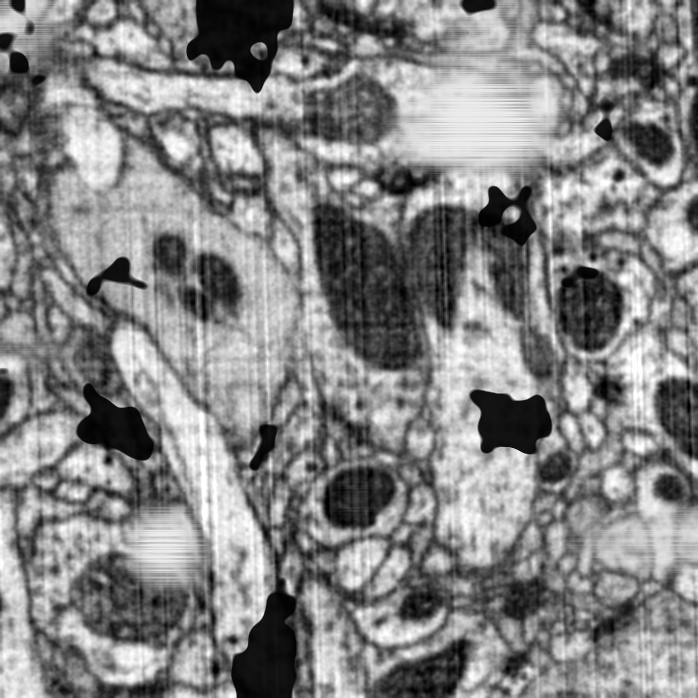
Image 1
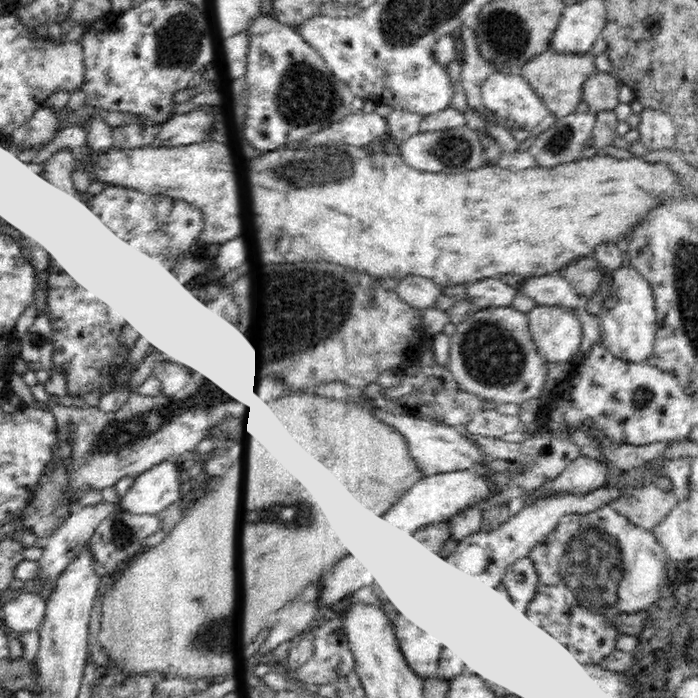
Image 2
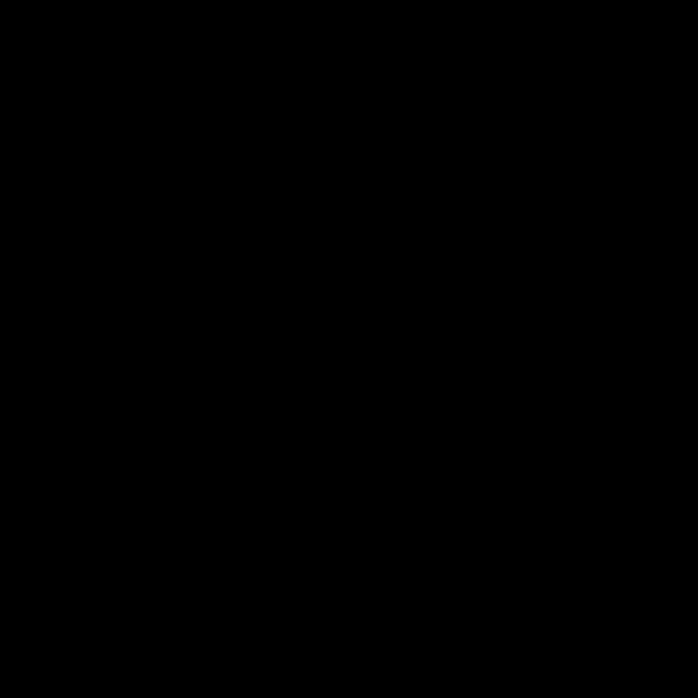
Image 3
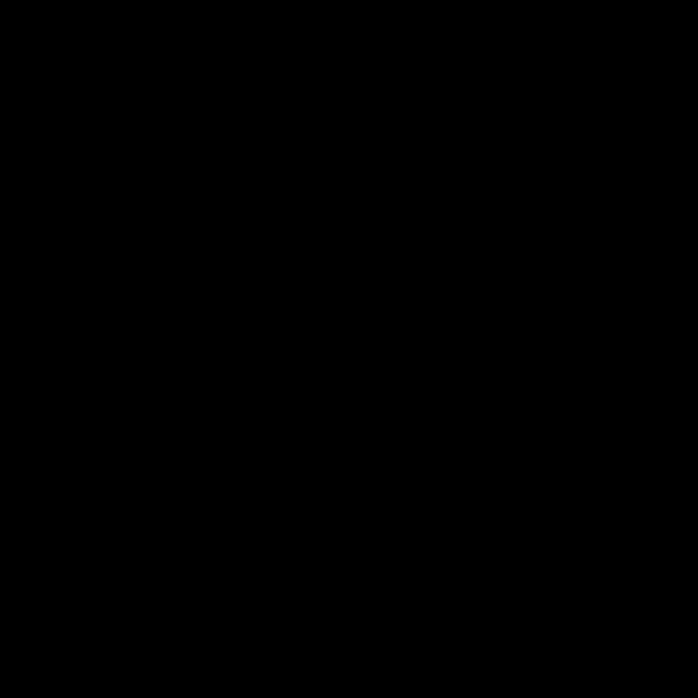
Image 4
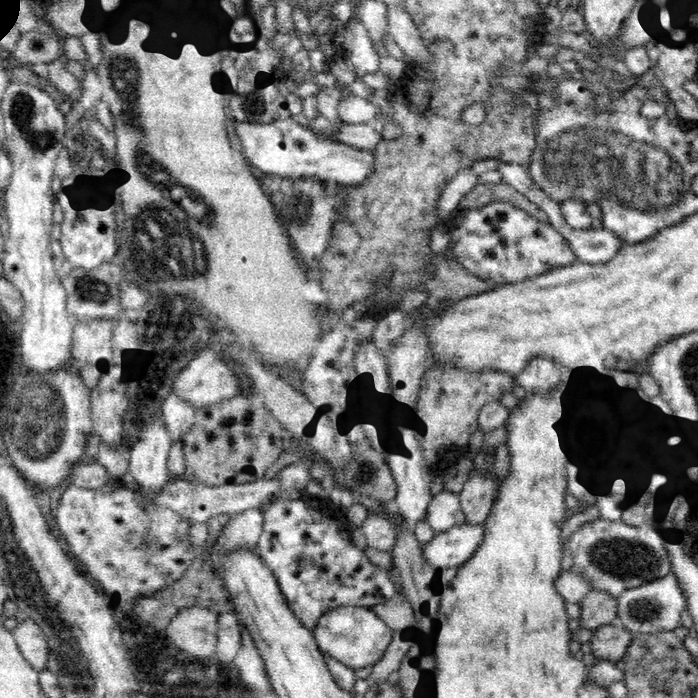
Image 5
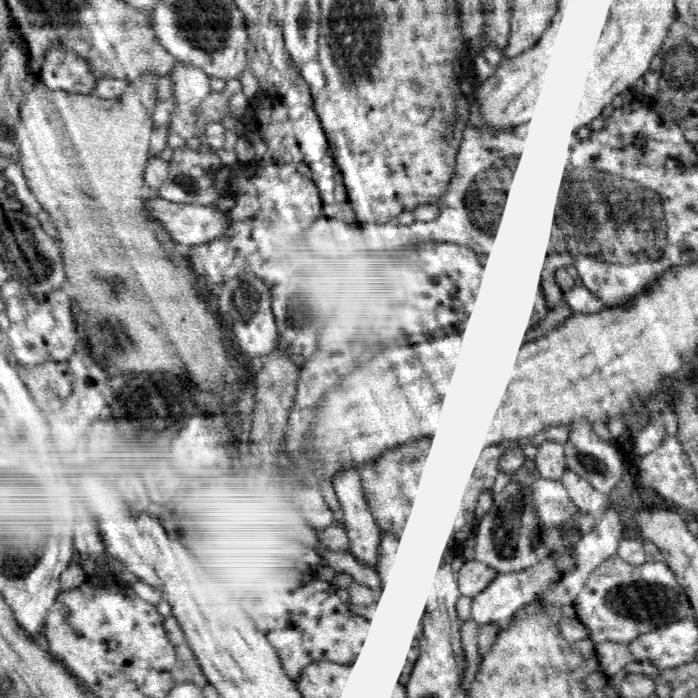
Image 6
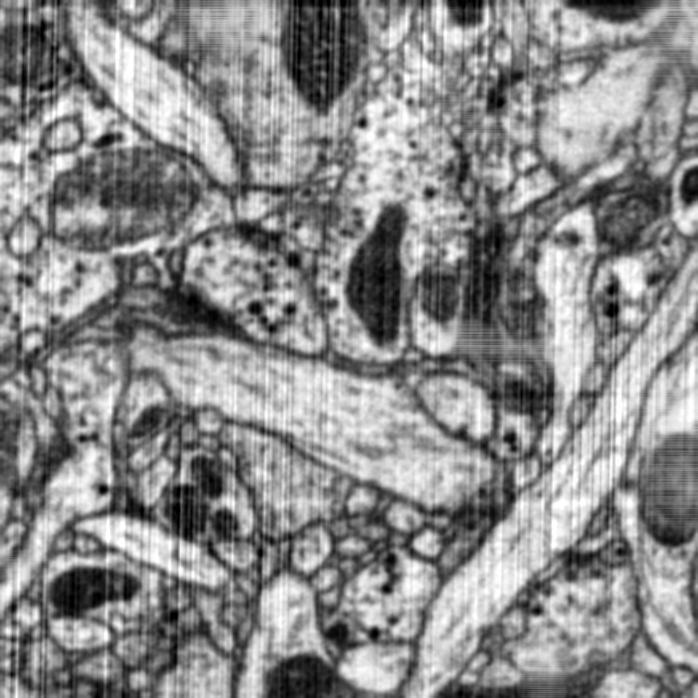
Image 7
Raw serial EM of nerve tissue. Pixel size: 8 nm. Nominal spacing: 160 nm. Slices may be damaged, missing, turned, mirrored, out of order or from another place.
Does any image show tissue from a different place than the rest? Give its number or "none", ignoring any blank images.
none

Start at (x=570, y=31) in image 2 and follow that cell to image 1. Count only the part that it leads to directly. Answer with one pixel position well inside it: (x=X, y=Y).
(x=694, y=583)

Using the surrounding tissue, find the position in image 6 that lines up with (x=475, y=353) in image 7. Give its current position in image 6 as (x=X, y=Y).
(x=207, y=381)

